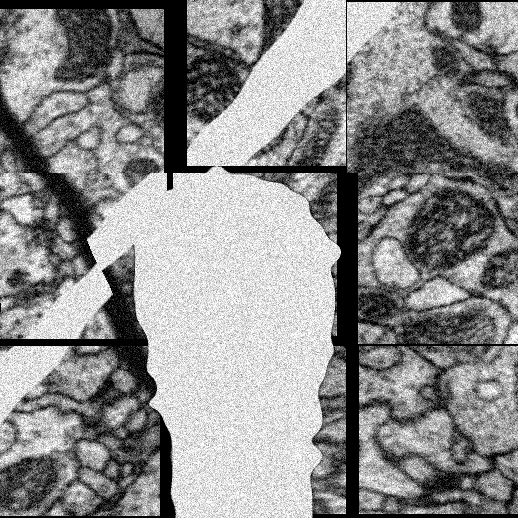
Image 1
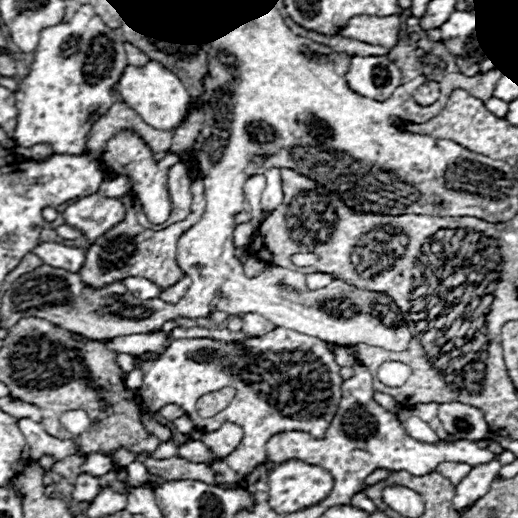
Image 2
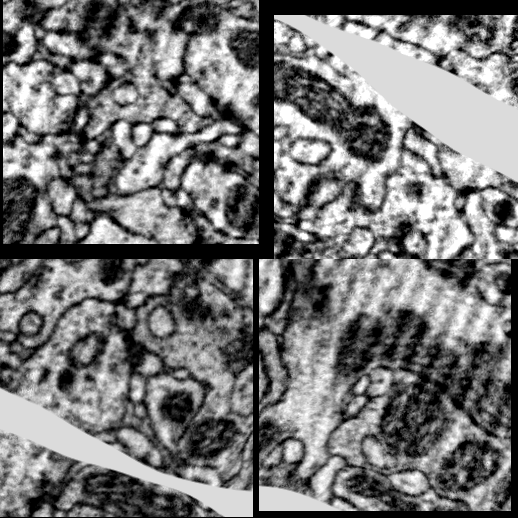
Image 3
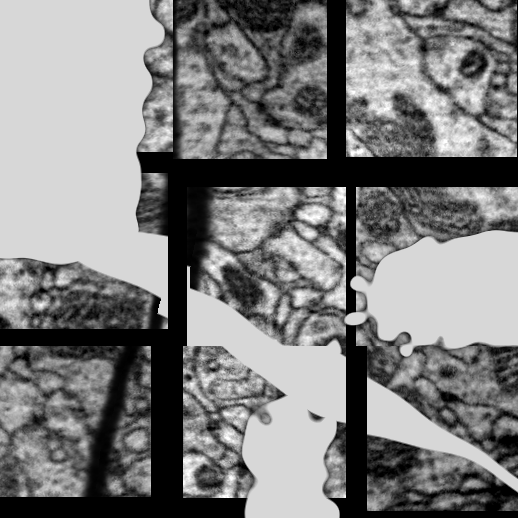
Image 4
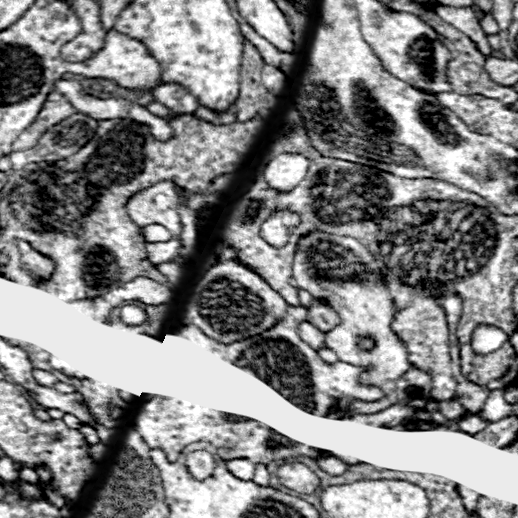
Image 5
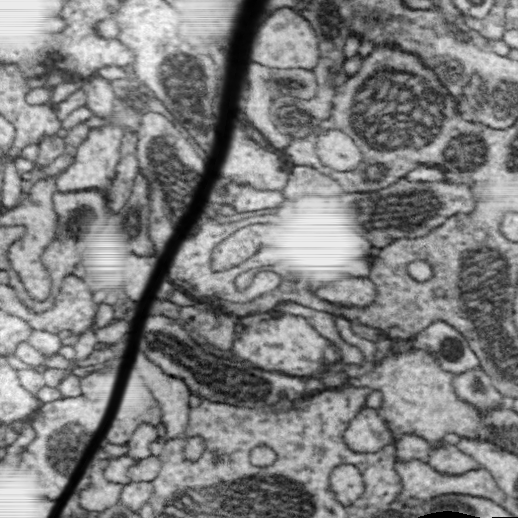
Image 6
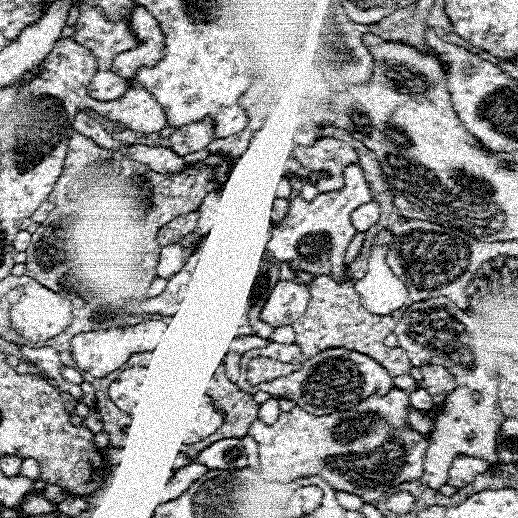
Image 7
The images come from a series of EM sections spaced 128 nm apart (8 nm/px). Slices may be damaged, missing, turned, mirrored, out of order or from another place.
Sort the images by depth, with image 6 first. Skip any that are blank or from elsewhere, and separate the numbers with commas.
6, 1, 3, 2, 4, 5, 7

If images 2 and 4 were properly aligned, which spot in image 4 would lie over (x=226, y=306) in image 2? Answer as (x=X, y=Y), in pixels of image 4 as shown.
(x=287, y=274)

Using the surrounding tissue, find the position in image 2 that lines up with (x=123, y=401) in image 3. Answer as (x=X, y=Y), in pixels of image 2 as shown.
(x=32, y=227)

